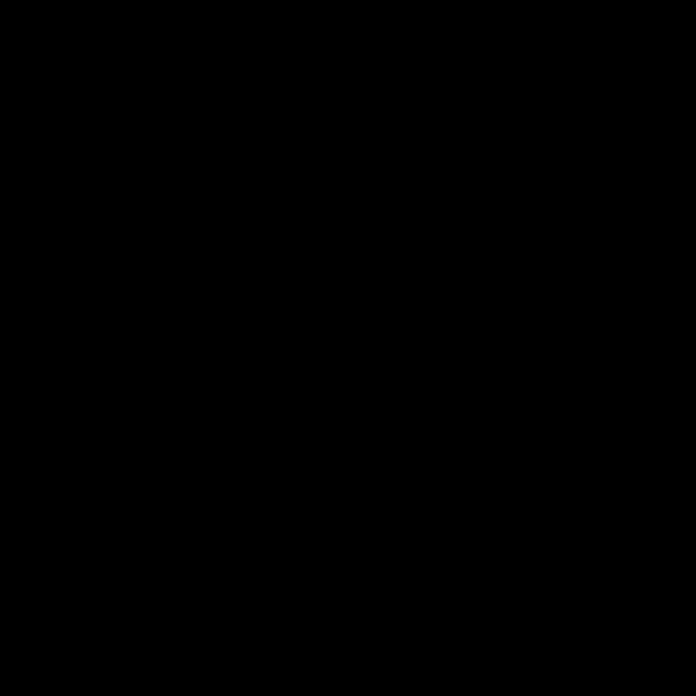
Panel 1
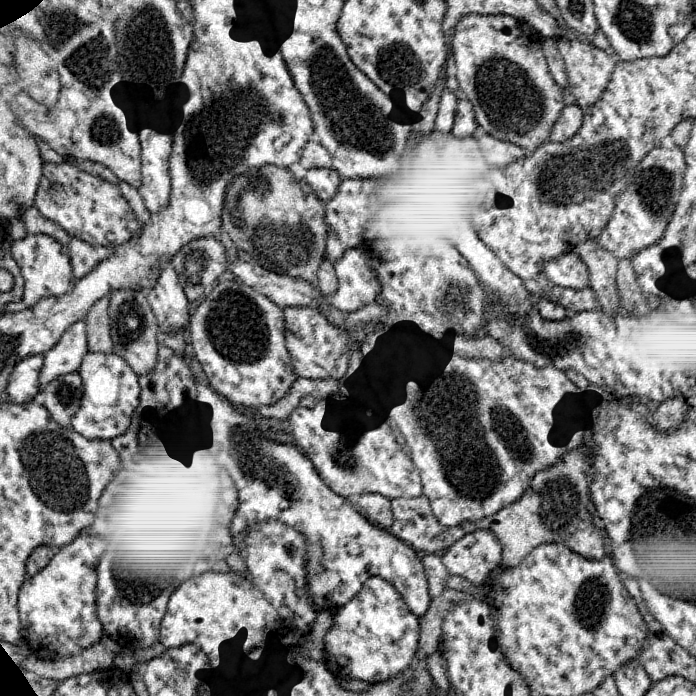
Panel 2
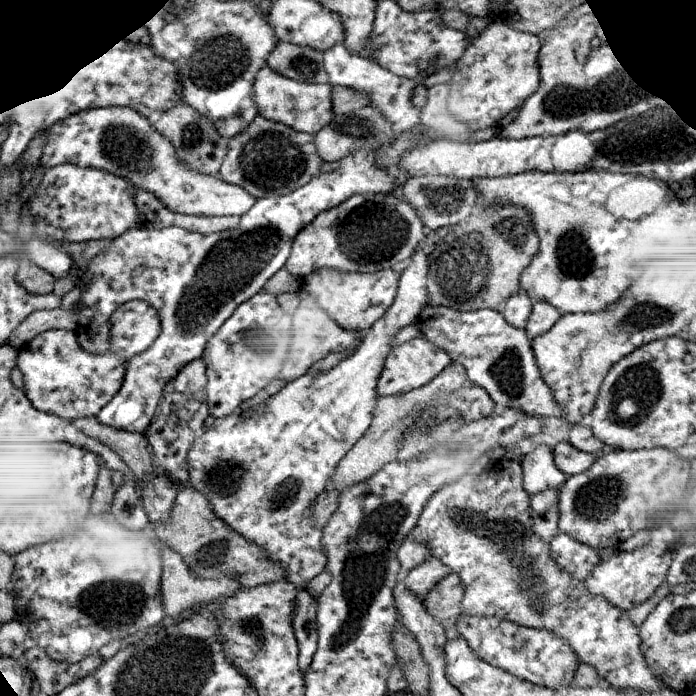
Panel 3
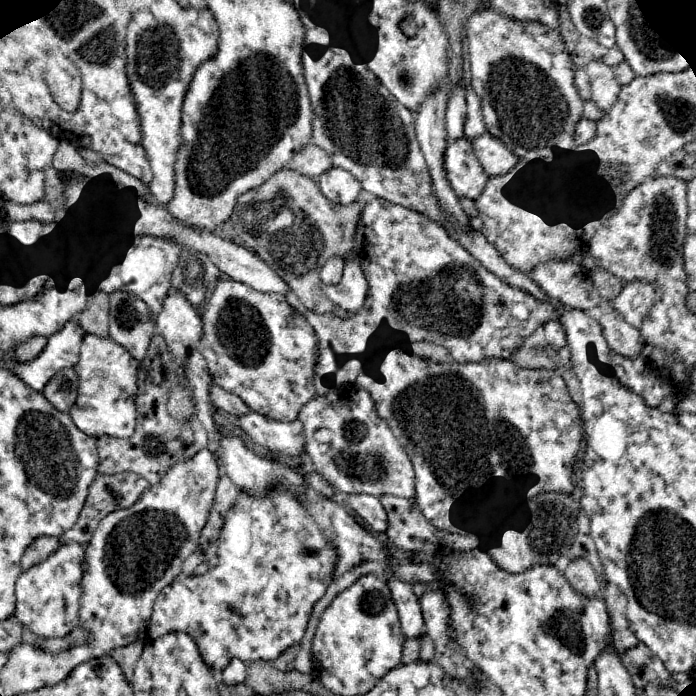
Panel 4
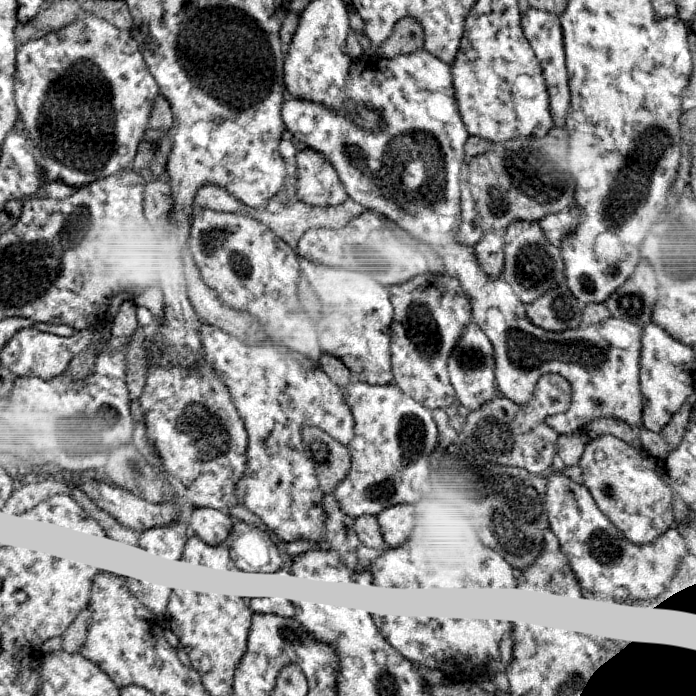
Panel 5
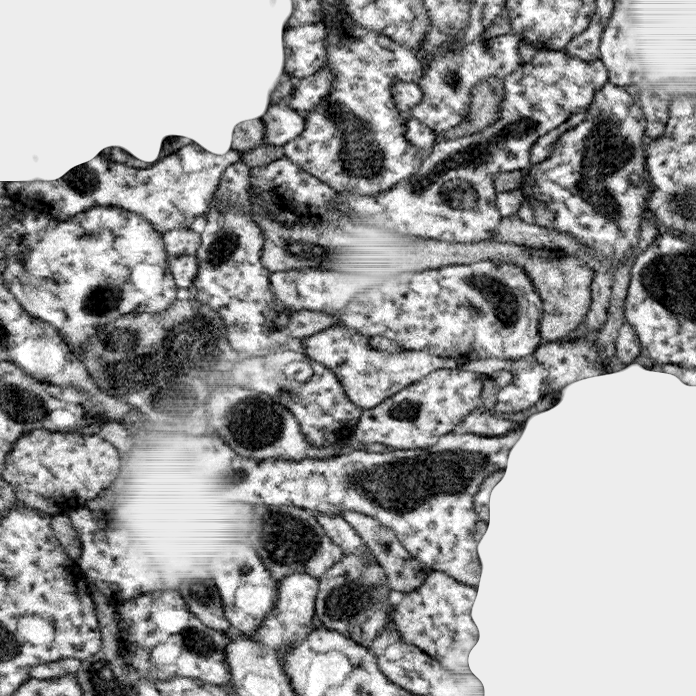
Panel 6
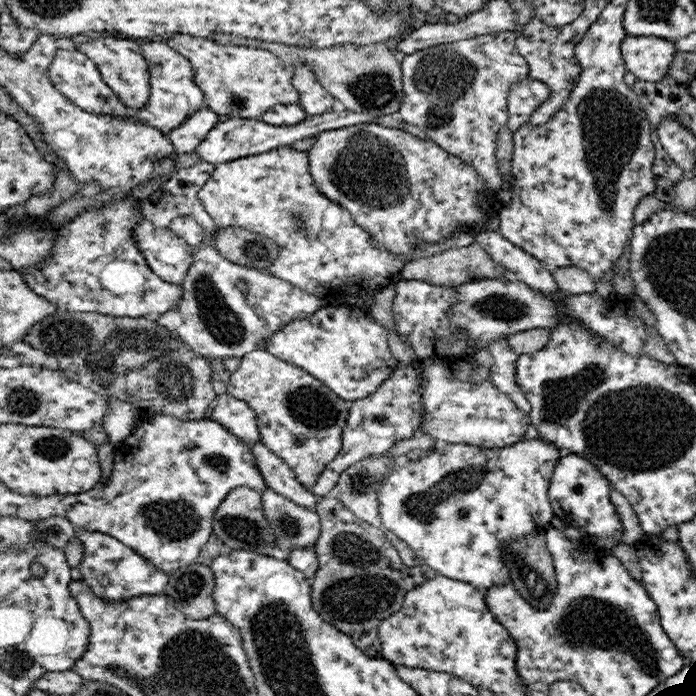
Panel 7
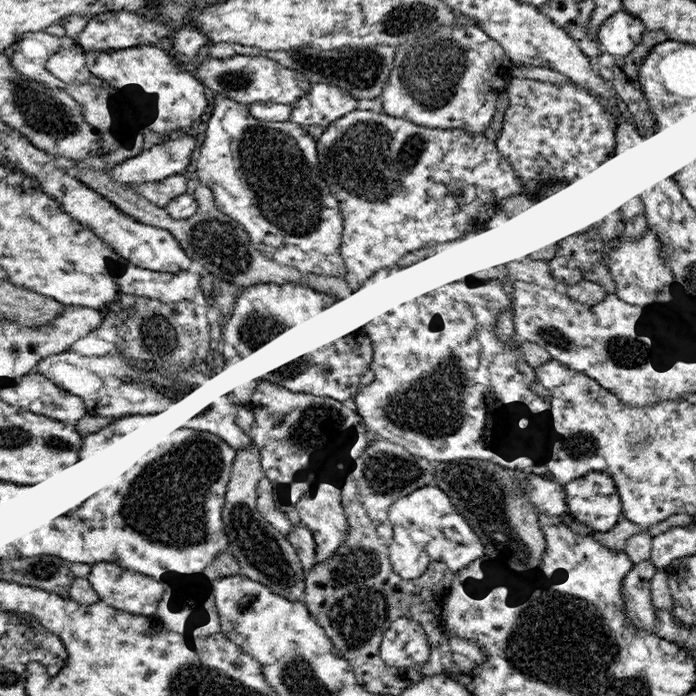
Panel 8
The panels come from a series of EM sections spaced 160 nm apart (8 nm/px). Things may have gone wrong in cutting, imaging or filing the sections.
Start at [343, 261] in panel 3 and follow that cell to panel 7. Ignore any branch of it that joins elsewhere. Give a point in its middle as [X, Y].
[238, 415]

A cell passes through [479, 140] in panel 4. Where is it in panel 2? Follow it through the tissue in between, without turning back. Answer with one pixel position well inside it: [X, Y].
[500, 155]

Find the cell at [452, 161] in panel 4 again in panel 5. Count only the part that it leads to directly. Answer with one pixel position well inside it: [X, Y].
[211, 525]

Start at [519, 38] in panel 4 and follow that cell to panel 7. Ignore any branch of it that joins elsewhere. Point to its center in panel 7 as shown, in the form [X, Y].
[239, 82]

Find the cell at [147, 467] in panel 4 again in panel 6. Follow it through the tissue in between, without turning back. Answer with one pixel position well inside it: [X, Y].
[290, 539]

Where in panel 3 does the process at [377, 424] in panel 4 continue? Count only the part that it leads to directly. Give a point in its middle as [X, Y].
[245, 354]

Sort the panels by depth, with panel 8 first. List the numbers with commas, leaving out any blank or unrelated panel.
8, 7, 5, 6, 3, 2, 4

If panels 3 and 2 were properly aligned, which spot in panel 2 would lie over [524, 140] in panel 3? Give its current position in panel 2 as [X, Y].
[144, 168]

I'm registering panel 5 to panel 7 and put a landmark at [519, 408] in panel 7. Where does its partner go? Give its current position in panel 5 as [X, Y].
[288, 161]

